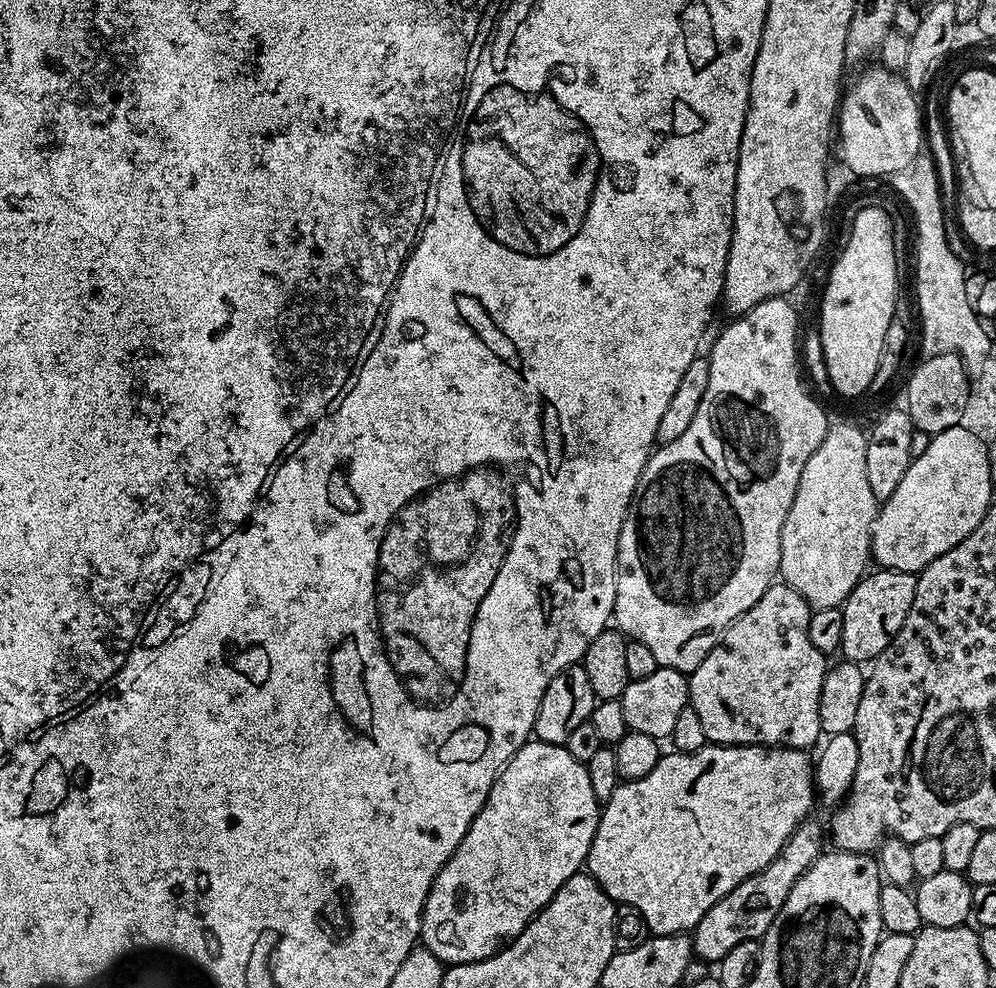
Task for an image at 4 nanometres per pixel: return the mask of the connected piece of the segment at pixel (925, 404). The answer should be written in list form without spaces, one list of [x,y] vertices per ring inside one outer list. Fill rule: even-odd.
[[[952,352],[930,356],[921,361],[908,380],[908,404],[906,403],[908,416],[919,431],[921,428],[922,431],[928,432],[927,434],[935,434],[947,428],[957,427],[970,391],[970,373],[964,361]]]

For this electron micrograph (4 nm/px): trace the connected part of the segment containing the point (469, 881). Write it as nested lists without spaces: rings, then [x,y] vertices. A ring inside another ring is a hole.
[[[535,738],[525,742],[512,755],[510,762],[501,767],[500,776],[494,782],[494,786],[490,790],[482,810],[478,810],[474,822],[470,822],[470,830],[466,830],[462,842],[458,842],[458,850],[454,850],[454,854],[444,863],[442,870],[436,875],[434,882],[430,886],[430,894],[426,898],[424,913],[420,919],[420,940],[423,947],[428,948],[430,954],[434,954],[448,966],[454,964],[473,964],[479,960],[485,960],[487,956],[493,956],[501,945],[511,941],[518,935],[532,921],[532,917],[537,916],[552,901],[554,894],[558,894],[560,887],[575,872],[579,872],[585,867],[588,851],[594,842],[594,834],[598,830],[601,811],[601,801],[594,798],[592,787],[588,781],[587,767],[582,762],[578,762],[578,758],[574,758],[574,754],[570,754],[565,745],[547,744]]]

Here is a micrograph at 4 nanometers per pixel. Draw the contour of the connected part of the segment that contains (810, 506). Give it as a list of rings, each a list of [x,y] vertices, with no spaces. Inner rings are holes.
[[[833,423],[802,470],[790,514],[786,514],[786,522],[782,526],[779,579],[802,594],[813,609],[840,608],[857,582],[866,575],[867,564],[870,564],[872,524],[876,520],[878,502],[870,490],[870,481],[866,479],[867,445],[865,429],[860,429],[856,424]]]

